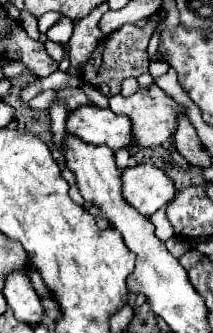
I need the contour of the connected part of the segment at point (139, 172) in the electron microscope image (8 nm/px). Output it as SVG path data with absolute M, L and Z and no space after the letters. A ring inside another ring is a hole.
M137 164L123 170L123 196L143 216L155 214L175 198L175 182L153 164Z

